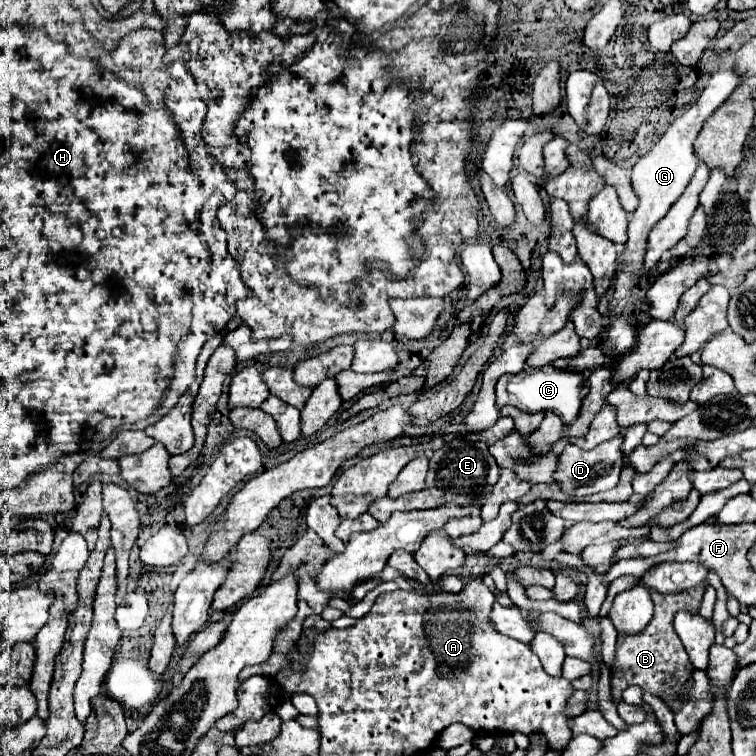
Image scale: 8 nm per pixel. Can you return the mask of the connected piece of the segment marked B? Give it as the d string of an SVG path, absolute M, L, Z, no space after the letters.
M692 588L692 592L676 592L672 596L660 596L660 592L652 592L654 602L654 616L644 628L644 632L632 636L620 636L616 640L616 658L612 662L612 700L614 704L622 702L622 692L636 684L650 692L652 696L660 698L672 712L676 712L676 704L684 700L688 694L688 684L692 684L692 664L690 658L672 626L674 614L680 610L698 614L700 602L706 588Z

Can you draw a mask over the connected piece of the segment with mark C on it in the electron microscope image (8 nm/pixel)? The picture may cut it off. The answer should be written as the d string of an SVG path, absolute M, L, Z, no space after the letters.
M548 364L542 368L526 368L512 376L510 374L502 376L496 384L496 400L498 400L498 406L510 404L528 414L554 412L562 418L564 424L572 424L572 420L576 420L576 416L580 414L584 386L586 386L586 374L558 370L552 364Z

